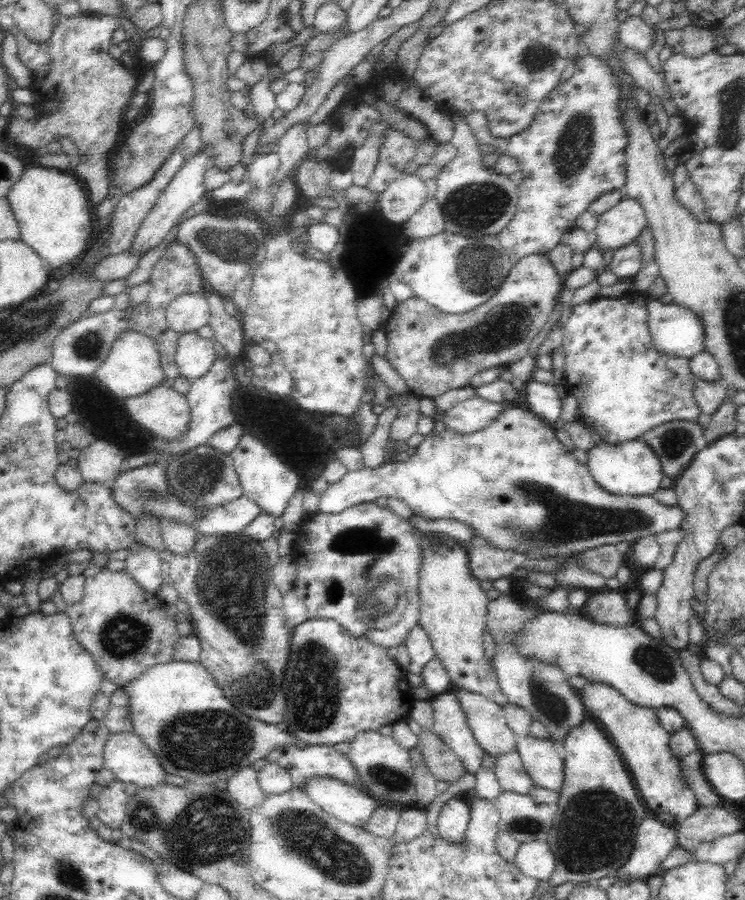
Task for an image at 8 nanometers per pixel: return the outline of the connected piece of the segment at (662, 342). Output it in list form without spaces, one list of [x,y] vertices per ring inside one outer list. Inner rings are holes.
[[[660,298],[650,300],[648,307],[649,332],[652,342],[663,355],[680,358],[694,358],[696,354],[706,351],[704,344],[705,327],[694,311],[678,303],[665,304]]]

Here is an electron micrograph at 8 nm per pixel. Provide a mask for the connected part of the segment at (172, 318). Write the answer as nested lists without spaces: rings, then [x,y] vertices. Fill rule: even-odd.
[[[202,291],[179,294],[166,310],[169,328],[176,334],[197,332],[210,322],[208,297]]]

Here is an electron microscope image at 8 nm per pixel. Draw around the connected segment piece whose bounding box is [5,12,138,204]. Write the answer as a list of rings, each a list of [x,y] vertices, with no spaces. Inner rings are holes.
[[[81,12],[71,19],[60,18],[59,24],[52,30],[48,45],[30,42],[20,32],[15,36],[18,60],[34,77],[32,91],[36,100],[58,99],[62,101],[62,107],[52,117],[40,115],[38,121],[10,117],[5,130],[14,140],[14,145],[24,145],[30,150],[48,147],[54,140],[72,139],[82,155],[82,162],[74,166],[76,176],[88,184],[89,200],[96,204],[108,196],[108,156],[114,151],[122,114],[128,101],[136,94],[135,86],[138,84],[132,71],[123,69],[122,64],[109,54],[113,46],[112,35],[120,28],[122,23],[114,15]]]

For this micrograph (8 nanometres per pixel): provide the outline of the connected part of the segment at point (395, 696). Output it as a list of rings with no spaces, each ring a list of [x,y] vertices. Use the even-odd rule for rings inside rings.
[[[308,619],[291,631],[290,656],[284,680],[288,694],[284,722],[287,731],[299,741],[322,745],[350,742],[363,730],[377,731],[383,724],[404,720],[409,714],[416,700],[411,691],[412,685],[406,671],[386,653],[386,647],[353,635],[334,619]]]

